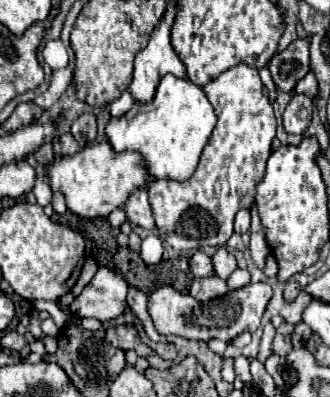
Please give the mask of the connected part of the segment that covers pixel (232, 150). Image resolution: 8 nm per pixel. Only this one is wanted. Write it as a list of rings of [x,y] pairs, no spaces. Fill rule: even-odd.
[[[234,66],[232,70],[226,70],[224,74],[220,74],[220,78],[214,78],[212,82],[208,82],[208,86],[204,86],[204,92],[218,116],[218,124],[200,156],[198,168],[184,182],[162,178],[162,180],[154,180],[148,186],[150,206],[154,212],[154,220],[156,220],[156,228],[160,230],[160,236],[164,238],[164,228],[166,228],[166,242],[172,248],[182,250],[182,252],[204,248],[204,246],[218,248],[226,244],[226,240],[234,232],[232,222],[234,222],[236,212],[242,208],[250,210],[254,202],[256,184],[264,178],[266,160],[272,152],[272,140],[276,136],[274,110],[272,110],[269,99],[262,94],[262,82],[260,82],[258,70],[252,70],[250,66]]]

